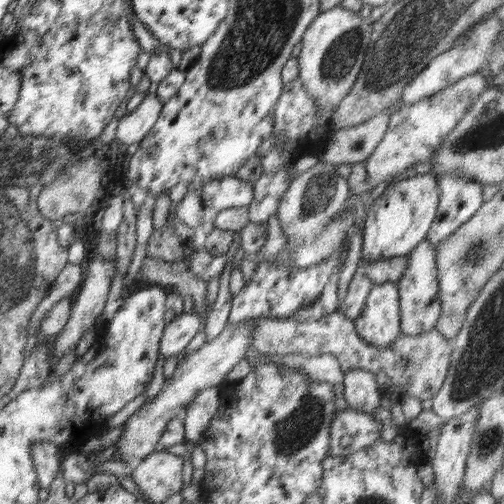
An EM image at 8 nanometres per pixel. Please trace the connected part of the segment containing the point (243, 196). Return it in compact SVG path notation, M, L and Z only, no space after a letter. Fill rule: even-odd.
M231 176L206 184L198 194L205 210L204 220L212 221L225 208L247 207L254 196L254 185Z

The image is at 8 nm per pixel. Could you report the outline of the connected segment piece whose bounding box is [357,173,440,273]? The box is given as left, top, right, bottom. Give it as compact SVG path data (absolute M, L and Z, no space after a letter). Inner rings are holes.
M430 173L416 175L393 186L388 186L368 209L363 228L362 254L358 271L364 273L363 264L392 257L404 257L416 248L428 234L434 222L440 200L438 178Z

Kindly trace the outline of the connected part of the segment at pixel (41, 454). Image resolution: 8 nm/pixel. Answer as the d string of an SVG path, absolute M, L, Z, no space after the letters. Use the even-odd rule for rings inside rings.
M53 442L33 444L31 451L37 472L37 484L41 488L49 488L59 472L60 452Z

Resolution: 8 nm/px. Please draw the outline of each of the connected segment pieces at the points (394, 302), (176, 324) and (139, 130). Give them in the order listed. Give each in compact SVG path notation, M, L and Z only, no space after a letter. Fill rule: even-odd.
M394 282L374 284L366 297L361 313L353 321L356 333L360 338L375 344L380 348L386 348L392 344L401 334L401 312L399 307L399 290Z
M182 312L174 317L164 330L159 344L159 354L164 356L164 360L179 355L200 328L200 316L196 312Z
M147 93L138 108L119 120L116 139L128 145L140 142L157 122L162 108L159 98Z

